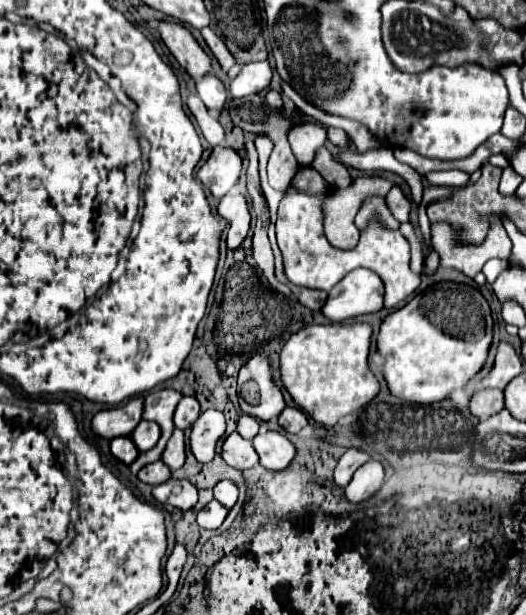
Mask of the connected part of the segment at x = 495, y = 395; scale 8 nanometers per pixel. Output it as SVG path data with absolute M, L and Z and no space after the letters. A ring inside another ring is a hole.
M482 390L476 392L470 400L470 412L480 420L486 420L498 414L504 408L504 392L500 390Z

